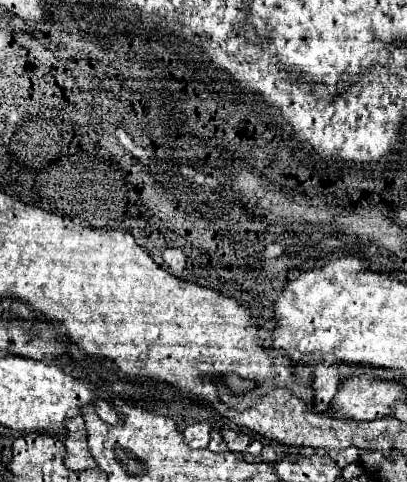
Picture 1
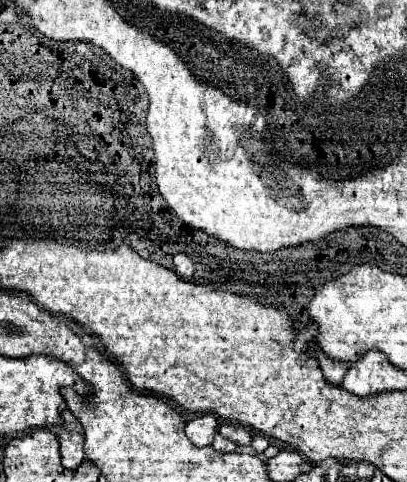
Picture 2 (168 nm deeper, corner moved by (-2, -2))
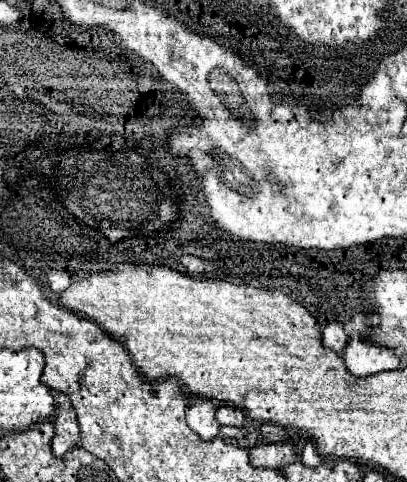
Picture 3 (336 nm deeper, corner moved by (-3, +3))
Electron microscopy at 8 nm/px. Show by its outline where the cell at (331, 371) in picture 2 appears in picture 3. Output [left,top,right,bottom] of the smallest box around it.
[323,320,347,356]

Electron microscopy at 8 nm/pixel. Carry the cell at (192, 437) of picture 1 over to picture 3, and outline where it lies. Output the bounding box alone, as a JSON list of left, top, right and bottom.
[187,400,219,440]

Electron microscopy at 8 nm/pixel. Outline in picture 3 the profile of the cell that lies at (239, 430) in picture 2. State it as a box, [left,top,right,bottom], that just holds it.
[216,406,246,428]

